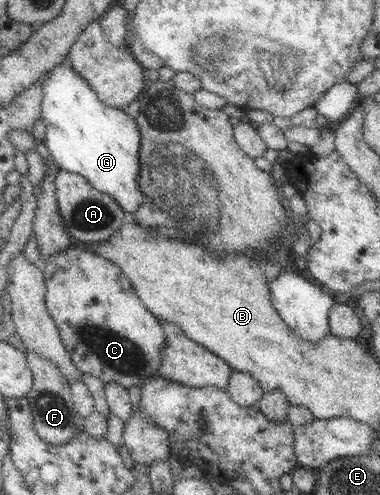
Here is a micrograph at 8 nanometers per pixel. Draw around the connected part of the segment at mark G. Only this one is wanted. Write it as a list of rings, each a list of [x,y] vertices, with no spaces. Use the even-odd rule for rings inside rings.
[[[71,63],[59,64],[50,70],[42,84],[41,118],[47,127],[45,146],[56,166],[62,170],[80,174],[96,190],[109,194],[123,208],[124,212],[134,217],[138,207],[148,199],[141,191],[138,178],[140,174],[139,152],[141,134],[138,123],[124,113],[122,109],[104,105],[88,84],[72,67]]]

